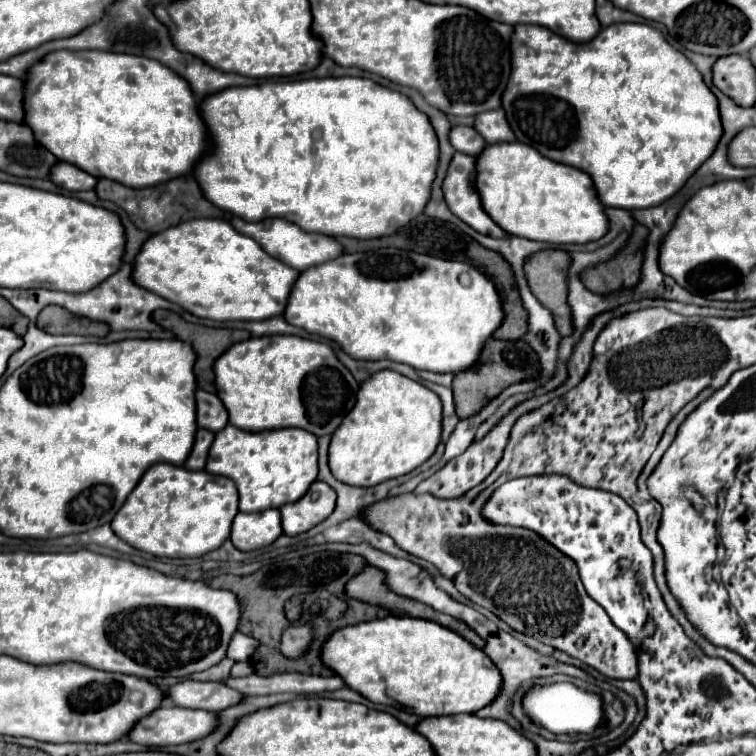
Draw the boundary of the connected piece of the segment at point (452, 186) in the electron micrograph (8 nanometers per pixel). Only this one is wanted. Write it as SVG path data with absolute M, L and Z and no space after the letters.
M454 153L442 181L442 193L448 209L478 233L488 233L490 237L506 237L508 233L502 231L482 209L474 185L474 175L474 157L468 157L466 153Z

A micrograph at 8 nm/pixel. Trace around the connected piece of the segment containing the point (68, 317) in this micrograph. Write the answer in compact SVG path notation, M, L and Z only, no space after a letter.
M48 305L42 309L42 313L36 319L36 325L52 335L96 335L96 337L104 337L108 333L108 325L104 323L94 323L88 319L82 319L78 315L68 313L64 307L56 307L56 305Z

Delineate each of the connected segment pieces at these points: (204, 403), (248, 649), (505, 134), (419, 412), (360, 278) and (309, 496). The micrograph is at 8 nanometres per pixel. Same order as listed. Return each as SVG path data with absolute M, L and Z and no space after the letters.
M196 389L196 423L214 433L228 425L226 407L214 393Z
M236 633L230 639L226 657L230 657L232 661L248 661L254 651L256 651L256 641L252 641L252 637L248 637L248 635Z
M492 109L492 111L478 113L474 117L474 129L484 137L486 143L514 141L514 133L512 133L502 109Z
M378 371L360 383L354 409L330 439L330 469L348 485L378 485L422 465L438 443L440 399L436 393L396 371Z
M396 247L342 253L332 261L308 267L298 275L284 309L284 319L290 325L336 341L350 357L368 361L390 359L434 373L460 373L470 369L476 357L480 357L482 345L498 329L502 317L500 295L494 283L472 265L408 253Z
M314 481L312 487L306 491L306 495L300 497L300 501L280 507L284 533L300 535L312 529L334 511L334 501L336 491L322 481Z

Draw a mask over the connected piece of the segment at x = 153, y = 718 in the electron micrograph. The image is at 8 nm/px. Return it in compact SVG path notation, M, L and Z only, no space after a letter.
M162 705L148 717L136 721L136 725L128 733L128 739L146 747L180 745L208 735L214 725L216 715L210 711Z

